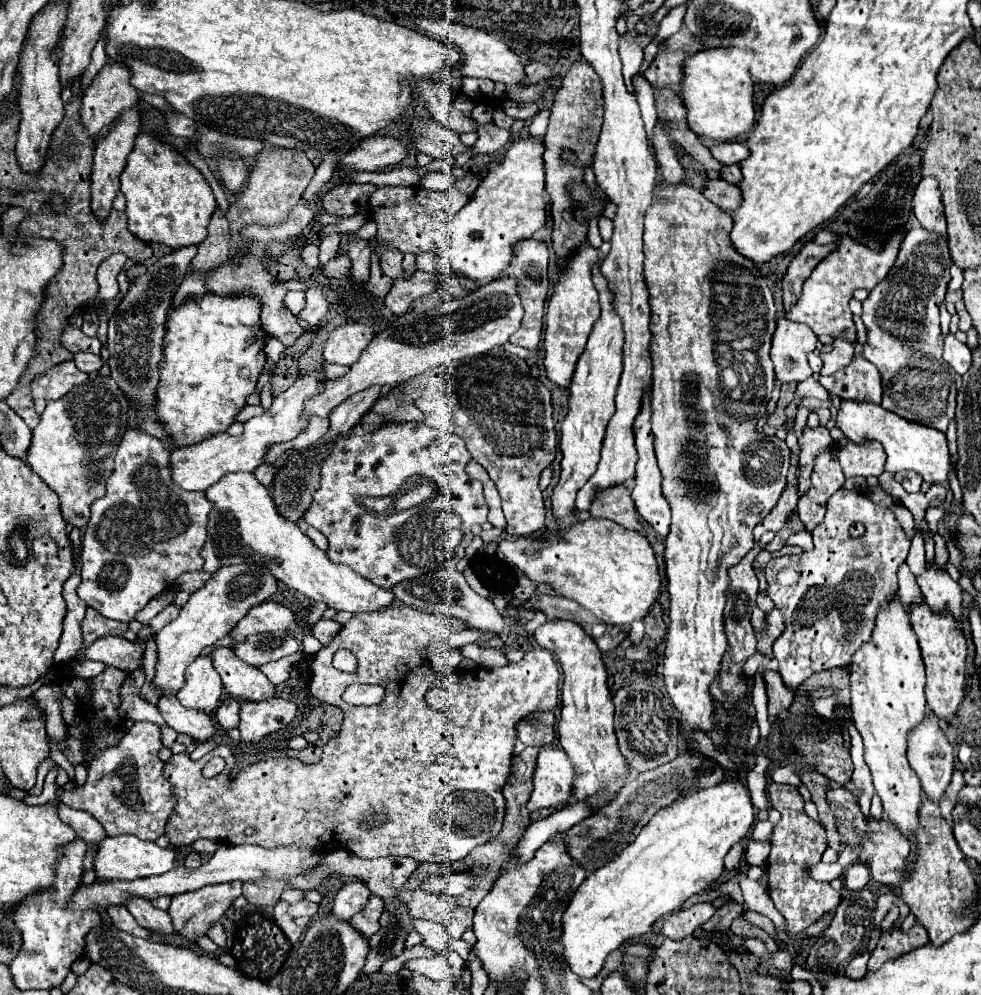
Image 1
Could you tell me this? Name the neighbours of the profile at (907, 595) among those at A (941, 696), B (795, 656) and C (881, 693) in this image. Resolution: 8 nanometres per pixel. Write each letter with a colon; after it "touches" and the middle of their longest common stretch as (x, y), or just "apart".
A: touches (915, 602)
B: touches (896, 575)
C: touches (901, 601)

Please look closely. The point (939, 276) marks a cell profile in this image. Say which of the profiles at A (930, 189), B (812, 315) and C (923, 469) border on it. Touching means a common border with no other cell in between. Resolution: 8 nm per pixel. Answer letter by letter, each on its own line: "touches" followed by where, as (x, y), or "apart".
A: touches (930, 229)
B: touches (893, 262)
C: touches (911, 420)

